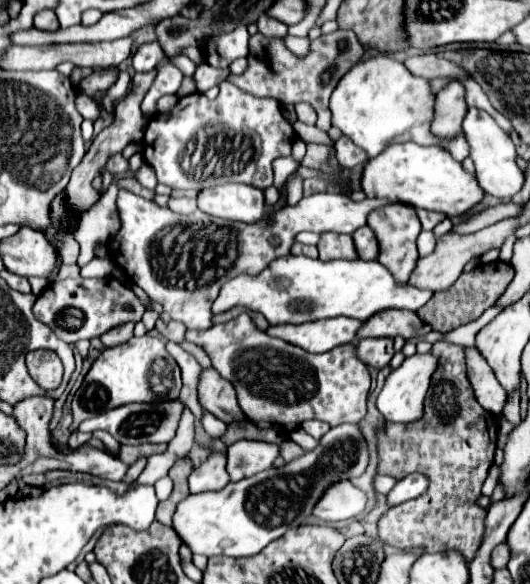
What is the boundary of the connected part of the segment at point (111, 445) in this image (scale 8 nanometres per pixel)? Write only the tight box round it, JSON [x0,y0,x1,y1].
[92,431,120,453]

